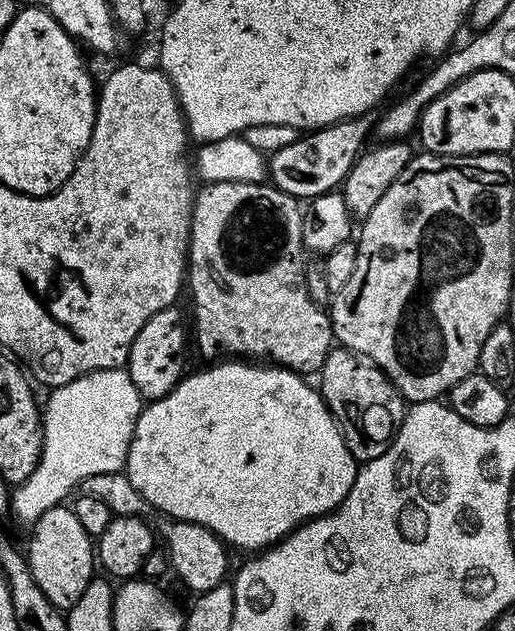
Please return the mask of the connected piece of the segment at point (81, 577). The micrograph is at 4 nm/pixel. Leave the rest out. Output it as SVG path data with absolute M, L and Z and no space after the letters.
M65 504L45 510L43 516L36 518L32 525L29 550L27 546L31 576L35 576L35 584L39 584L43 596L47 596L47 600L51 600L58 610L67 612L75 600L83 596L87 584L95 577L94 539L83 528L83 524L79 524L73 509Z

